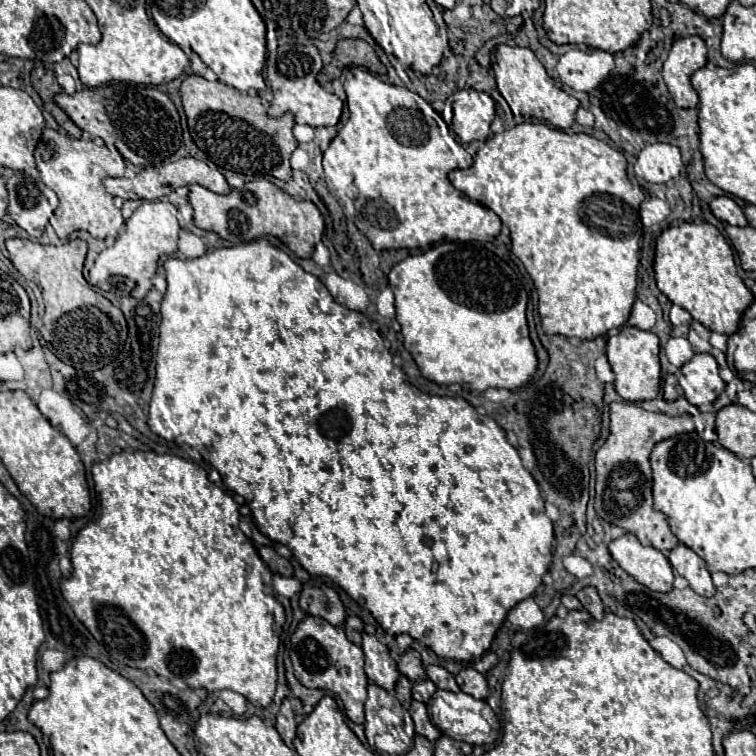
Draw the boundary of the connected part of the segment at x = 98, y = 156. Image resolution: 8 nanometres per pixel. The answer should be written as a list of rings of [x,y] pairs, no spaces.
[[[43,129],[43,135],[35,149],[35,161],[43,183],[59,197],[55,217],[67,231],[83,229],[89,231],[95,239],[117,237],[125,221],[121,217],[121,211],[115,207],[113,197],[103,189],[103,179],[111,175],[123,175],[123,159],[115,159],[105,145],[97,145],[95,141],[73,139],[53,129]]]

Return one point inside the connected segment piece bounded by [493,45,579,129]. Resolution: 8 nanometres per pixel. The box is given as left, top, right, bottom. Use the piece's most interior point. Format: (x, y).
(522, 80)

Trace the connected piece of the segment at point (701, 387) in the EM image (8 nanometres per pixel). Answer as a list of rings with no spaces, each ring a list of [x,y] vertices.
[[[695,353],[693,359],[679,369],[679,385],[683,387],[685,399],[695,407],[713,403],[725,389],[717,361],[709,353]]]

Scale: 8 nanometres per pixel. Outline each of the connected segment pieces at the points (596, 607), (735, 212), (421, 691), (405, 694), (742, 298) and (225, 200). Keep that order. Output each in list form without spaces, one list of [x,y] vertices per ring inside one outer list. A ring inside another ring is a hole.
[[[585,587],[577,593],[577,599],[581,601],[581,605],[585,607],[585,611],[589,611],[595,619],[601,619],[603,617],[603,603],[597,595],[597,591],[593,587]]]
[[[727,195],[715,197],[709,205],[711,205],[711,213],[717,219],[721,219],[721,221],[725,221],[729,225],[739,225],[739,227],[747,225],[747,219],[745,219],[741,207],[731,197],[727,197]]]
[[[423,679],[419,683],[413,683],[413,699],[421,701],[421,703],[429,703],[435,691],[437,691],[437,687],[433,685],[431,679]]]
[[[403,675],[399,677],[399,681],[395,685],[395,697],[397,697],[397,701],[401,701],[401,705],[411,703],[411,681]]]
[[[683,221],[677,227],[665,229],[655,241],[655,281],[661,293],[675,305],[681,305],[691,317],[707,329],[731,335],[737,331],[741,313],[753,301],[737,273],[733,251],[719,229],[711,223]]]
[[[257,177],[251,183],[245,183],[243,189],[231,189],[227,195],[217,195],[201,185],[189,187],[189,203],[195,211],[193,221],[199,229],[215,231],[221,239],[231,243],[245,243],[265,235],[273,235],[285,241],[285,245],[297,257],[311,257],[315,245],[323,237],[325,221],[321,211],[313,201],[297,201],[277,185],[269,183],[266,177]],[[255,201],[255,203],[247,203]]]

